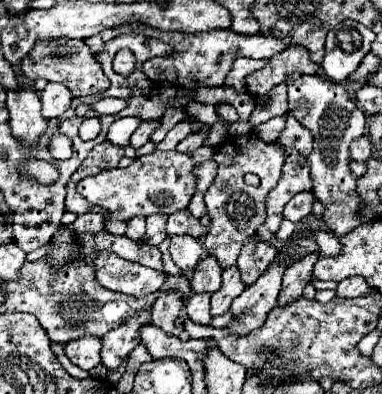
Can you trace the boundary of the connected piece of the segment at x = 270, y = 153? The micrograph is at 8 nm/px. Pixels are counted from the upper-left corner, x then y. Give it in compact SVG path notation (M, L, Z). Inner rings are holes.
M248 133L236 137L226 135L226 139L216 147L216 157L212 159L218 163L218 173L204 195L208 215L212 217L208 235L204 237L204 249L210 257L218 261L222 269L228 269L236 265L244 241L254 237L256 229L264 223L266 217L264 199L268 195L268 189L274 189L276 181L280 179L284 153L280 147L272 147L270 143L264 143L256 133ZM248 171L260 177L260 187L250 187L244 183L244 173Z

